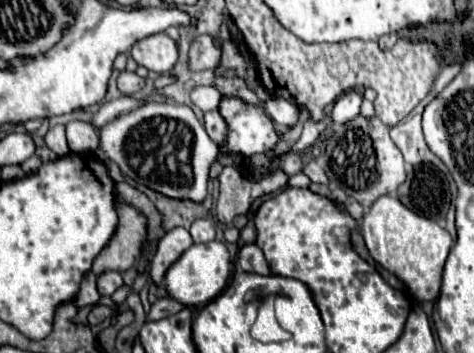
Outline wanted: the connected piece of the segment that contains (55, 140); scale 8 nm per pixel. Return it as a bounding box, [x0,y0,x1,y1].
[45,125,69,155]

